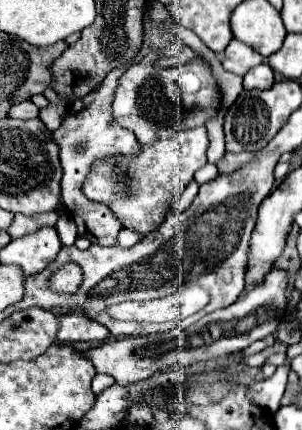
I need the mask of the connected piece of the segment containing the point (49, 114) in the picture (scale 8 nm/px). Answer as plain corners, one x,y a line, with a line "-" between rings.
47,89
43,95
45,95
47,101
51,101
51,103
39,111
39,119
45,123
45,127
47,127
49,131
55,131
55,129
61,125
61,119
65,117
67,107
59,103
59,95
57,95
53,89

